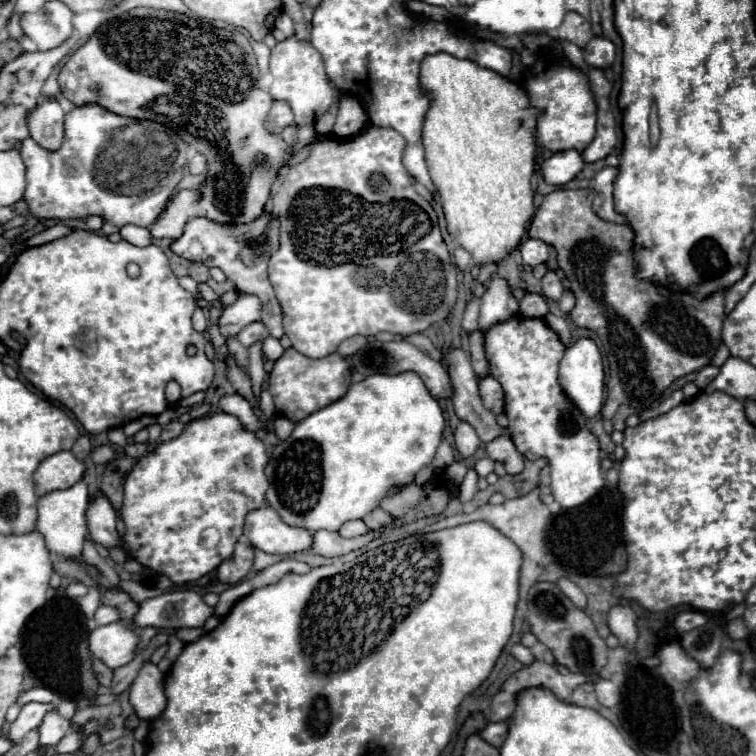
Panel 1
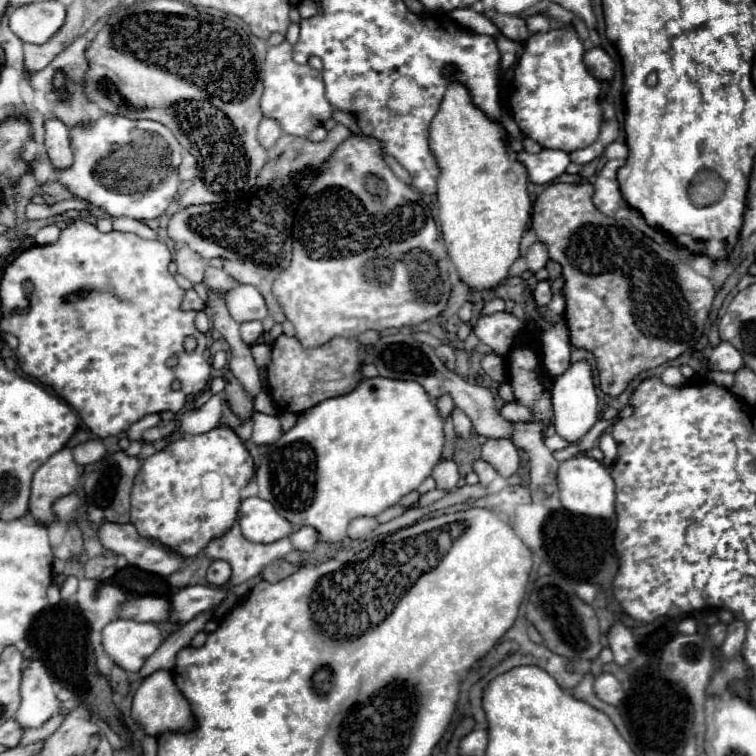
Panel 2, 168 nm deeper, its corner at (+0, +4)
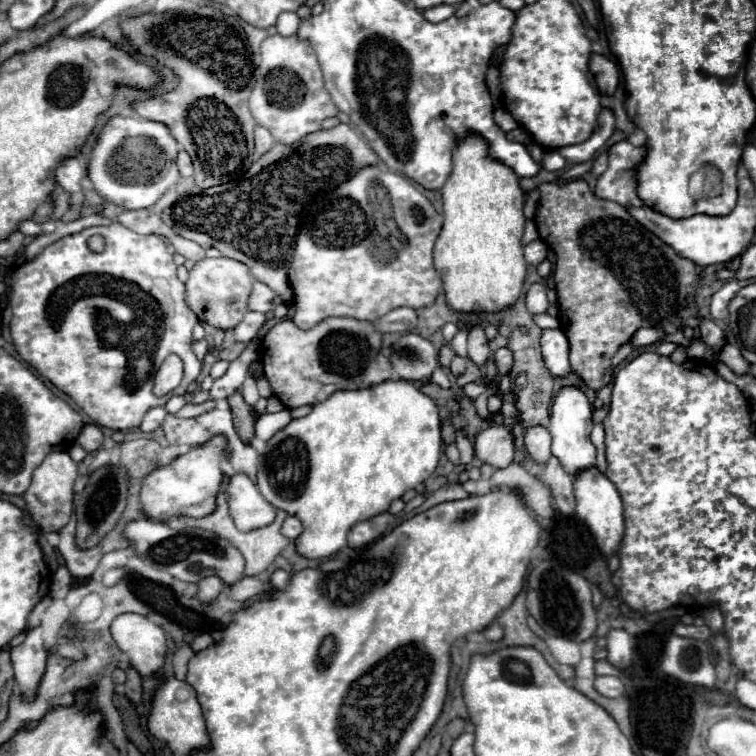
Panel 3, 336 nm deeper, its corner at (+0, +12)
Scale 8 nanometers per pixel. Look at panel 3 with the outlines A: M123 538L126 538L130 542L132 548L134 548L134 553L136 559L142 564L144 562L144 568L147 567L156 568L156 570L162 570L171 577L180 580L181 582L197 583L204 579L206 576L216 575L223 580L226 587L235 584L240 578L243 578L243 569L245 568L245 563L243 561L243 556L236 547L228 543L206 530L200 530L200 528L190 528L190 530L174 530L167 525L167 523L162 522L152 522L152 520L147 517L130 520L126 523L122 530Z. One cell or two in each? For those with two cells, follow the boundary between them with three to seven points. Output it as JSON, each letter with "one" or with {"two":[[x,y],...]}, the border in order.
{"A":"one"}

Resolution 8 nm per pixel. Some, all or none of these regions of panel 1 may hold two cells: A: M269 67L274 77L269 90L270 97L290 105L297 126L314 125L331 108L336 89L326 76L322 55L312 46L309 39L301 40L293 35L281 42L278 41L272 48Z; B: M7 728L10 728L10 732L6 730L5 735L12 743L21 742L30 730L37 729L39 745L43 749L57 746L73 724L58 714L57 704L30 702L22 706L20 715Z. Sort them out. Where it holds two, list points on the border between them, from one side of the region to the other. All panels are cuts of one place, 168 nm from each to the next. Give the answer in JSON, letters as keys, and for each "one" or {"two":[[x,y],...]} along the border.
{"A":"one","B":{"two":[[56,709],[53,708],[48,711],[42,717],[37,728]]}}

